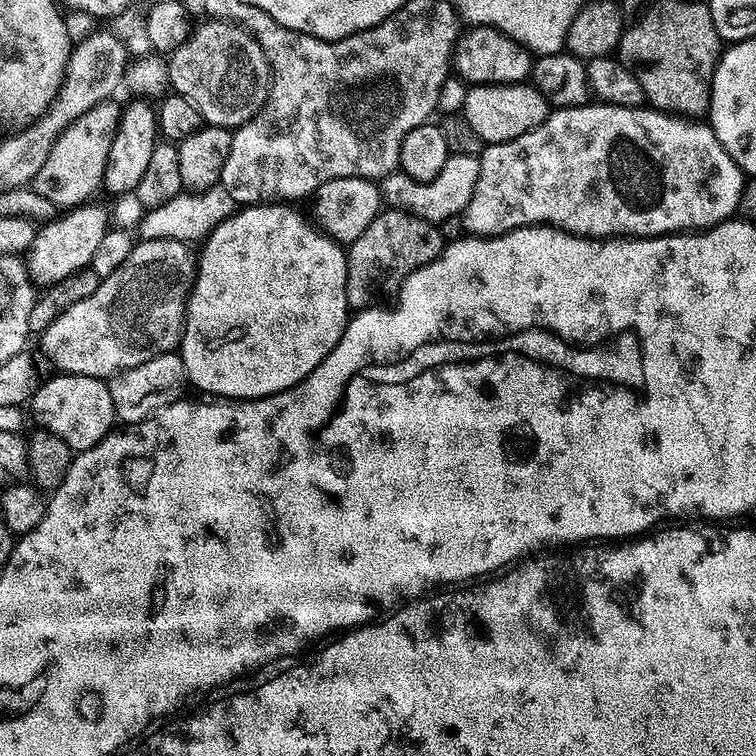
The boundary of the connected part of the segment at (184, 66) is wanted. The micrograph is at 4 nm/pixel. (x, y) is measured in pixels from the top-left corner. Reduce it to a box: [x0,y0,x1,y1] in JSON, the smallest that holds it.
[167,18,272,130]

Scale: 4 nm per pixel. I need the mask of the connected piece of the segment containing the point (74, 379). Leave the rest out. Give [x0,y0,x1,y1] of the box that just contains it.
[30,374,117,453]

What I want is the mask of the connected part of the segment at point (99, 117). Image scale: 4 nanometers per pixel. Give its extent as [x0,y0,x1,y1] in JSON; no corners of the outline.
[34,102,122,210]

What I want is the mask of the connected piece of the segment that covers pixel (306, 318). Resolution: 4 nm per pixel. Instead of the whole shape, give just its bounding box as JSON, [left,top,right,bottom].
[178,203,350,400]

